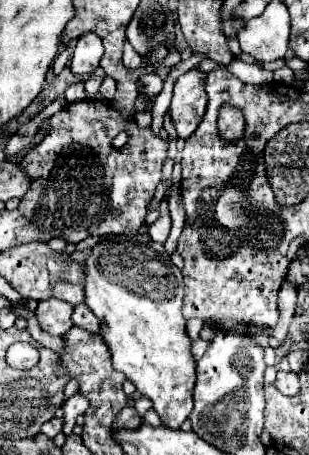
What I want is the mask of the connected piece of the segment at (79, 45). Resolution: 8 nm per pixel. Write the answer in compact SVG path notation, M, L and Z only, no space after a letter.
M88 31L86 35L80 35L74 47L74 57L72 57L72 73L76 75L92 75L98 65L100 59L104 55L104 47L102 47L102 39Z

